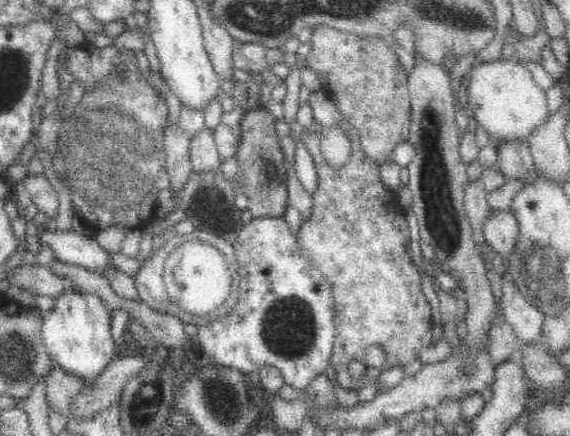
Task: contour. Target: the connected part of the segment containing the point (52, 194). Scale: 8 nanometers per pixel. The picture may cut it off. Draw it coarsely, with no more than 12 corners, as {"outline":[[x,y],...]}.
{"outline":[[43,173],[27,176],[29,198],[46,214],[58,216],[58,195]]}

